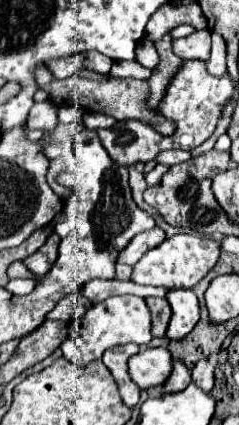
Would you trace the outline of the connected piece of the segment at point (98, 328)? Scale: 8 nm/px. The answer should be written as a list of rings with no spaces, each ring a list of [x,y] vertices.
[[[113,295],[89,307],[83,317],[75,319],[75,325],[71,321],[68,326],[68,337],[63,341],[61,351],[63,357],[67,357],[73,365],[83,369],[91,361],[101,359],[109,347],[125,343],[147,345],[149,341],[151,341],[151,311],[145,299],[135,295]]]

